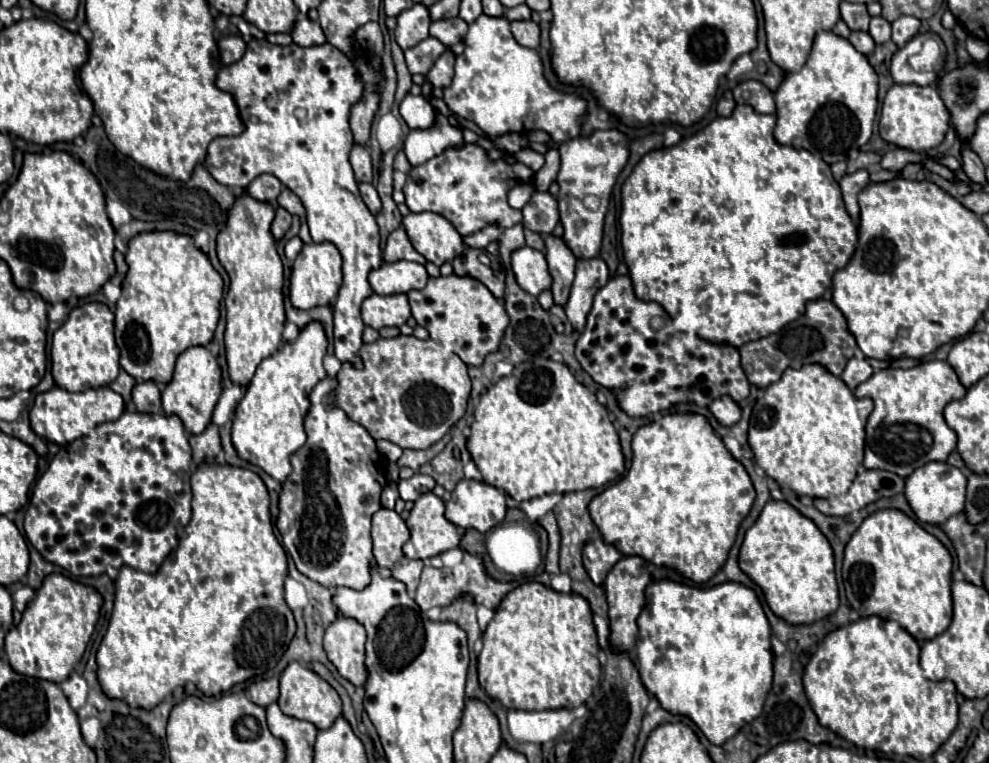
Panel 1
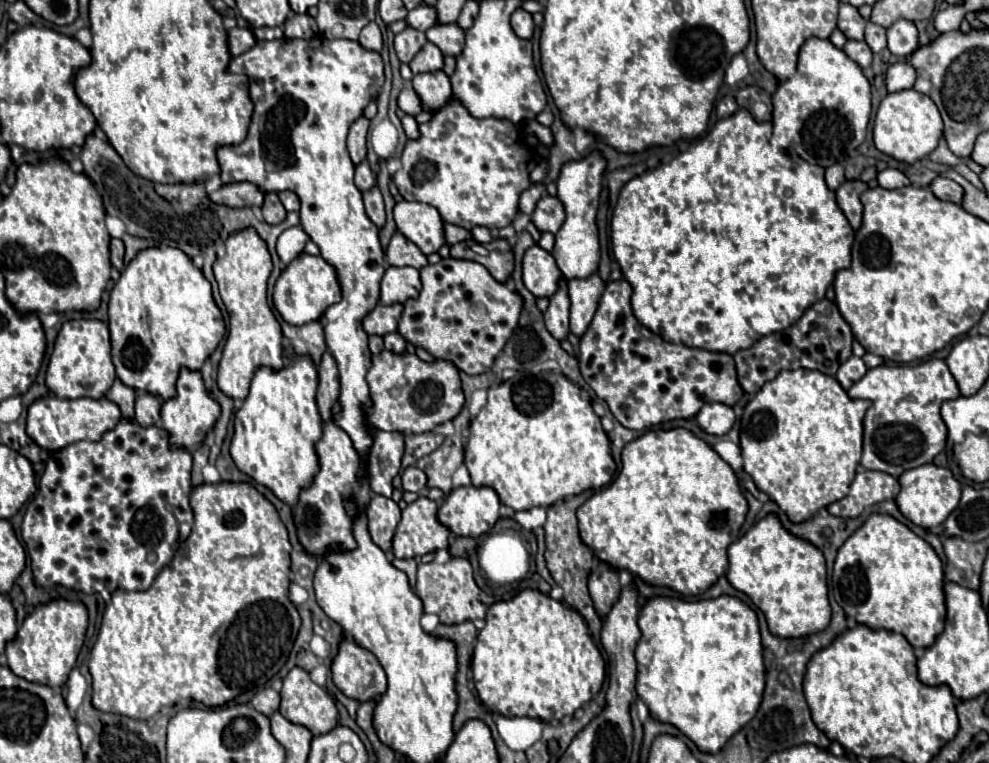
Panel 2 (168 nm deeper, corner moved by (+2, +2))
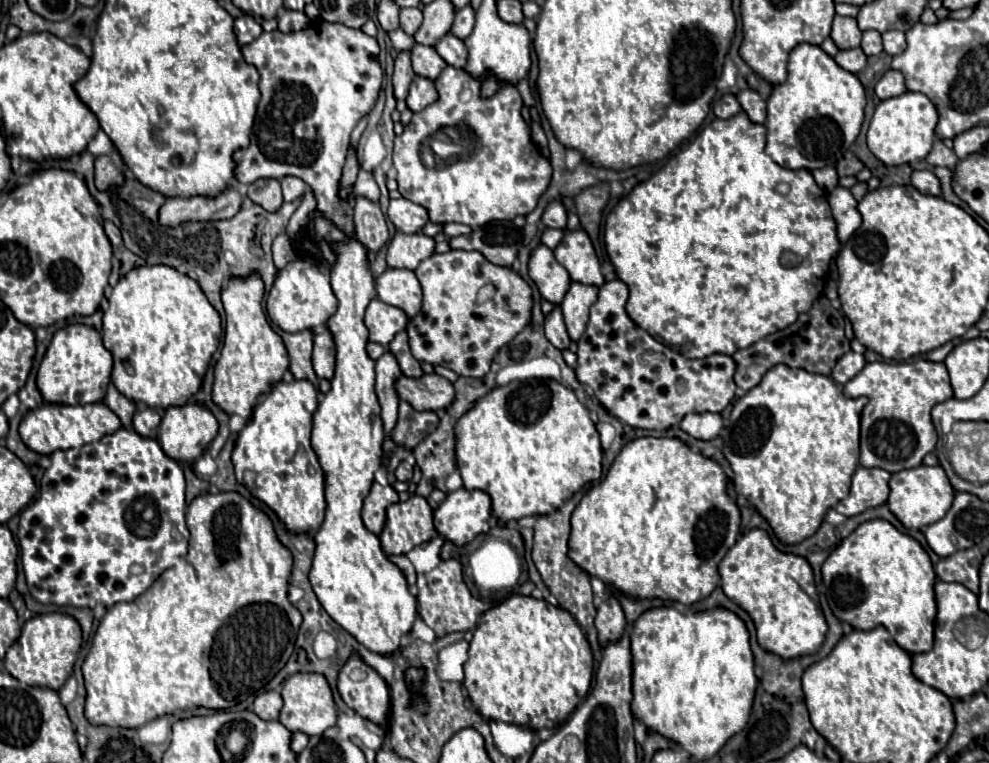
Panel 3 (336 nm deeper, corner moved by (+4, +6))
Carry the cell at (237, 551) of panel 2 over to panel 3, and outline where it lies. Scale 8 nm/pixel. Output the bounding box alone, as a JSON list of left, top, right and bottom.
[83,491,301,727]

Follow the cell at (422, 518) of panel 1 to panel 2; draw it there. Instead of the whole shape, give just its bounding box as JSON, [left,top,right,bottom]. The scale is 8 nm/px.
[393,497,449,559]

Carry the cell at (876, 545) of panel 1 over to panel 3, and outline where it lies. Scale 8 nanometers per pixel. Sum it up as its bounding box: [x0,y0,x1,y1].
[821,521,937,653]

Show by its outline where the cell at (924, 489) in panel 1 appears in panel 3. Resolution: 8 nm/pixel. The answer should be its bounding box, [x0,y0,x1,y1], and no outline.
[887,465,955,529]

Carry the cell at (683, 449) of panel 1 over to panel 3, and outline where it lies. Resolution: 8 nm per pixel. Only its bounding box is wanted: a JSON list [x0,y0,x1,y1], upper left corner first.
[569,437,741,605]

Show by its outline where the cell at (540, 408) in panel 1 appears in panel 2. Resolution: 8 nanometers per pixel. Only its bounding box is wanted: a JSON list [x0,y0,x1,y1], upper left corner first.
[465,373,613,511]

